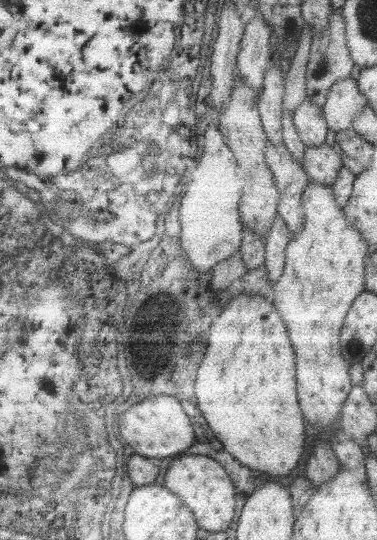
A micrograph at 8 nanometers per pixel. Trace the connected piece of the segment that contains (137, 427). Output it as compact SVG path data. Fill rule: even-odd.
M152 396L130 406L118 418L118 432L132 446L132 450L144 458L174 456L186 450L194 440L188 416L182 412L180 404L170 396Z

